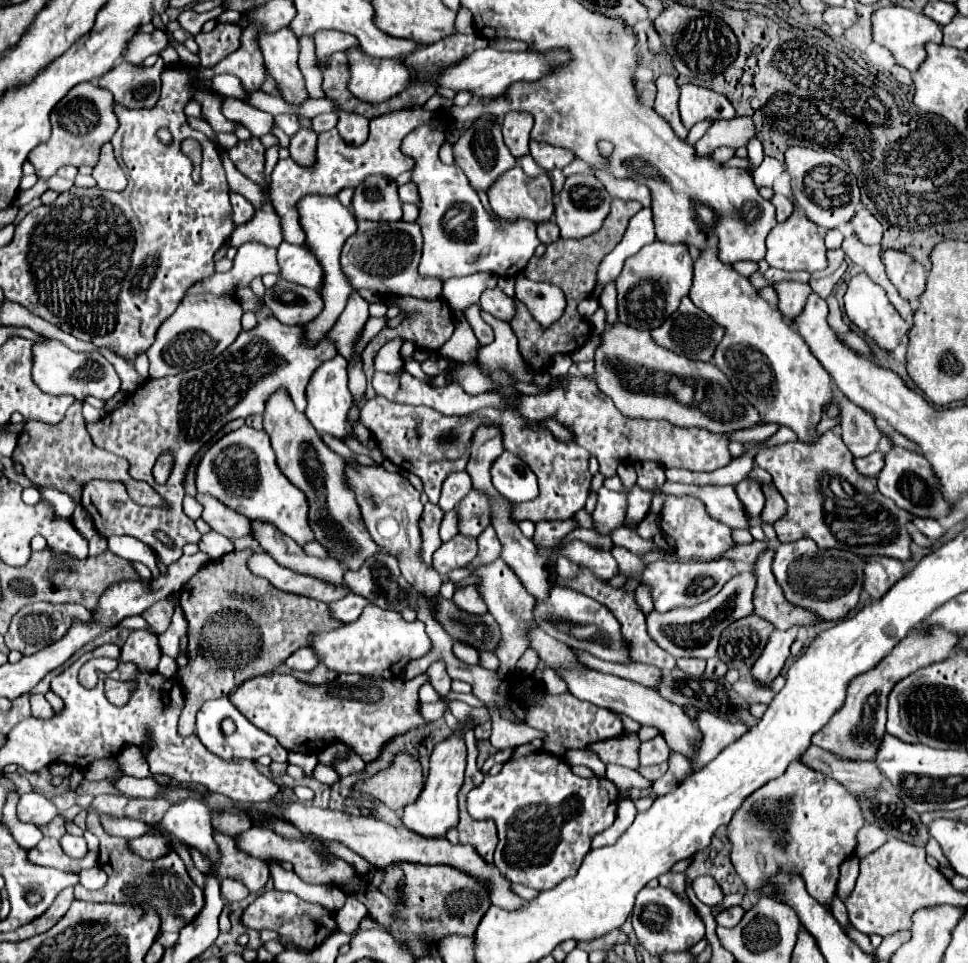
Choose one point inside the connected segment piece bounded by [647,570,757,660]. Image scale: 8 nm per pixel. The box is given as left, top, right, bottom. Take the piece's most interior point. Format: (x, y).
(694, 632)

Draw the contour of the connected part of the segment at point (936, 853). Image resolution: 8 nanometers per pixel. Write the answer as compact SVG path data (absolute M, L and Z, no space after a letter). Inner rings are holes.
M934 838L929 839L928 843L925 846L925 850L928 853L927 855L934 857L940 865L951 866L949 861L945 858L938 842Z

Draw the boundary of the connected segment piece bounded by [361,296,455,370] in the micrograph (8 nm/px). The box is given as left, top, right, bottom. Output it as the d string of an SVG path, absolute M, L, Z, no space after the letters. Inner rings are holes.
M399 296L395 298L395 302L401 306L401 310L409 310L411 314L397 326L397 328L383 328L367 346L365 350L361 352L361 358L363 358L363 369L367 370L373 367L375 362L375 354L379 352L379 348L383 344L387 344L389 340L395 340L395 338L403 338L403 340L409 340L413 342L417 348L421 350L437 350L443 346L443 342L447 342L453 334L453 322L451 322L451 308L447 306L445 300L433 300L433 302L427 302L427 300L413 300L409 296ZM433 326L441 326L441 336L437 332L433 332Z

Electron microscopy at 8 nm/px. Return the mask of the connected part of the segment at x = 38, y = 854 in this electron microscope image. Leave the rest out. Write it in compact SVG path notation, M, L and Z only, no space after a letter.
M43 838L35 848L31 848L29 860L33 860L33 864L51 866L51 868L57 868L57 870L63 870L63 872L79 872L83 868L97 866L97 854L89 852L85 858L73 860L73 858L65 856L59 842L53 840L53 838Z

